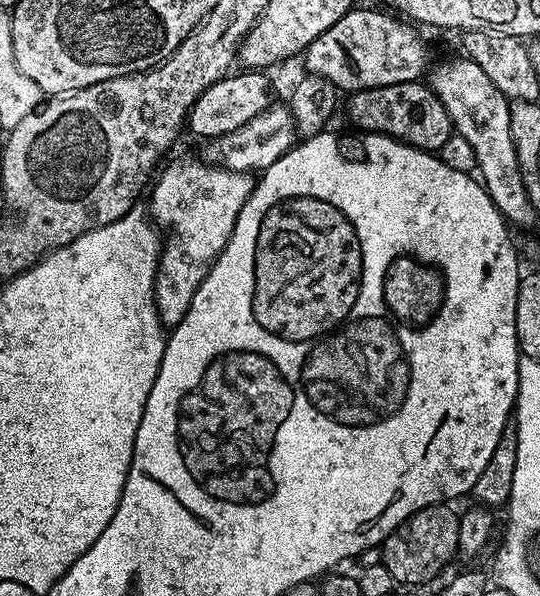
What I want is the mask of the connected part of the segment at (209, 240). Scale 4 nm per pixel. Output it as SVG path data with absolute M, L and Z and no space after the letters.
M207 162L199 163L172 164L161 174L160 181L151 185L150 216L166 233L166 243L163 245L160 265L156 271L156 308L160 311L160 322L165 326L175 326L182 322L198 286L204 280L204 275L226 246L234 230L234 222L238 222L238 214L242 206L246 206L246 198L250 198L254 187L253 177L247 172L235 172Z

